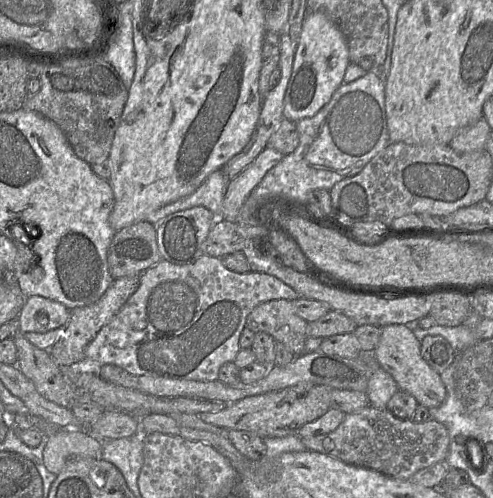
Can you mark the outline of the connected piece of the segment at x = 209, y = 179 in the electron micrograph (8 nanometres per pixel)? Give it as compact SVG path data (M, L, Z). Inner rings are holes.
M217 170L208 175L192 194L162 206L148 215L146 221L157 226L166 216L195 206L203 206L220 217L228 183L226 175Z

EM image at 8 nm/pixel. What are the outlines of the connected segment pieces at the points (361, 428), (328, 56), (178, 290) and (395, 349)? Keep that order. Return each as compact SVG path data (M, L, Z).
M370 404L361 411L347 414L344 421L333 432L302 437L301 440L307 450L402 480L411 478L421 469L445 461L450 445L447 428L435 419L423 423L403 420L388 409L377 409Z
M321 11L308 12L303 21L291 77L284 96L284 118L297 122L317 114L344 83L344 74L350 63L347 40L334 21Z
M202 255L193 263L183 265L162 259L140 275L136 291L87 345L86 362L96 366L114 364L134 375L217 380L219 368L226 362L234 362L240 350L240 334L250 312L264 302L297 298L299 294L278 278L253 271L233 272L225 267L221 258Z
M406 325L383 326L373 353L380 366L394 378L399 389L411 394L419 405L436 409L445 401L447 390L441 375L422 357L421 342Z

